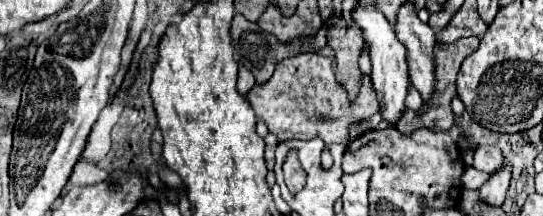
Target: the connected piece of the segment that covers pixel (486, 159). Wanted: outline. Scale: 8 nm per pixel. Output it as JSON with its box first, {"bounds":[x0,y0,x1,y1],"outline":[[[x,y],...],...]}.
{"bounds":[473,145,503,173],"outline":[[[479,145],[473,151],[473,167],[485,173],[493,173],[503,163],[503,153],[491,145]]]}

